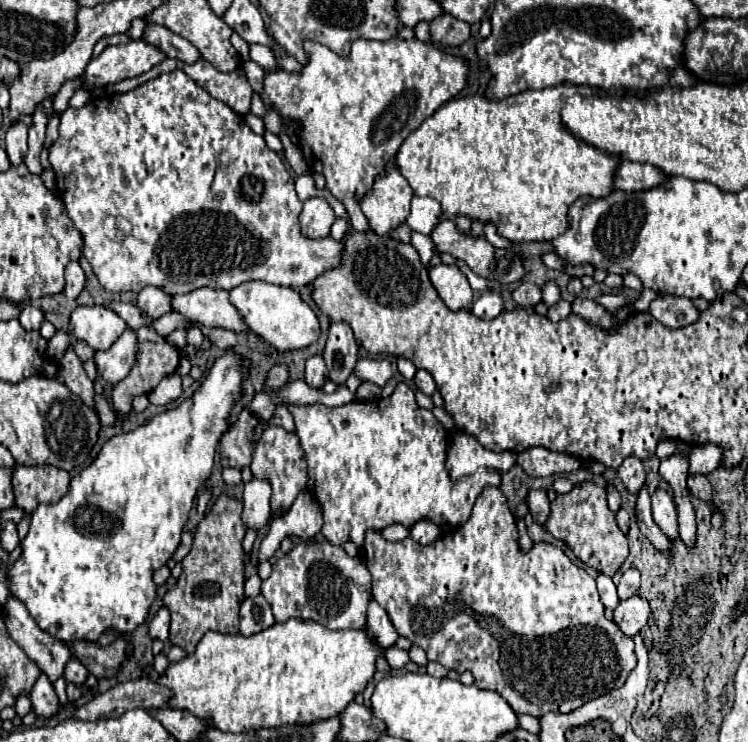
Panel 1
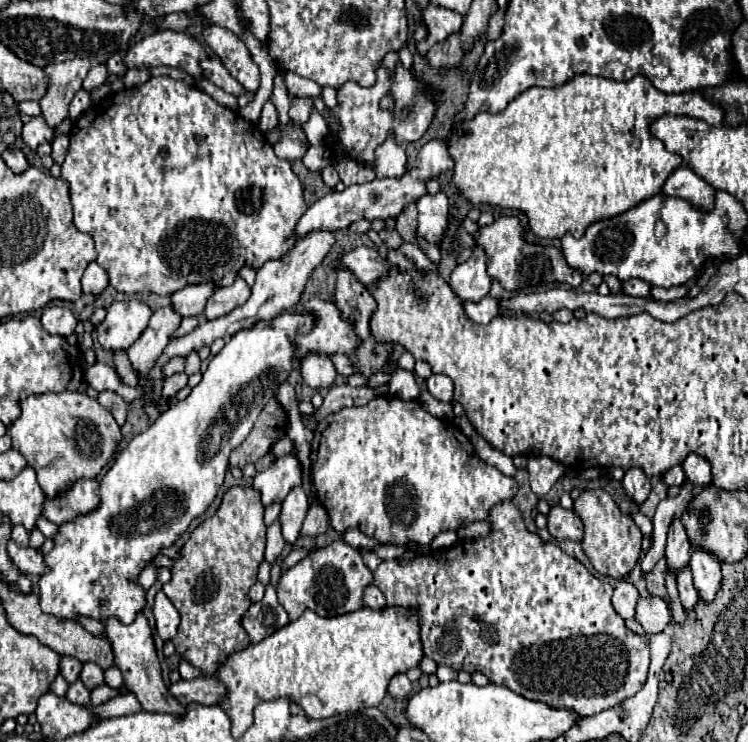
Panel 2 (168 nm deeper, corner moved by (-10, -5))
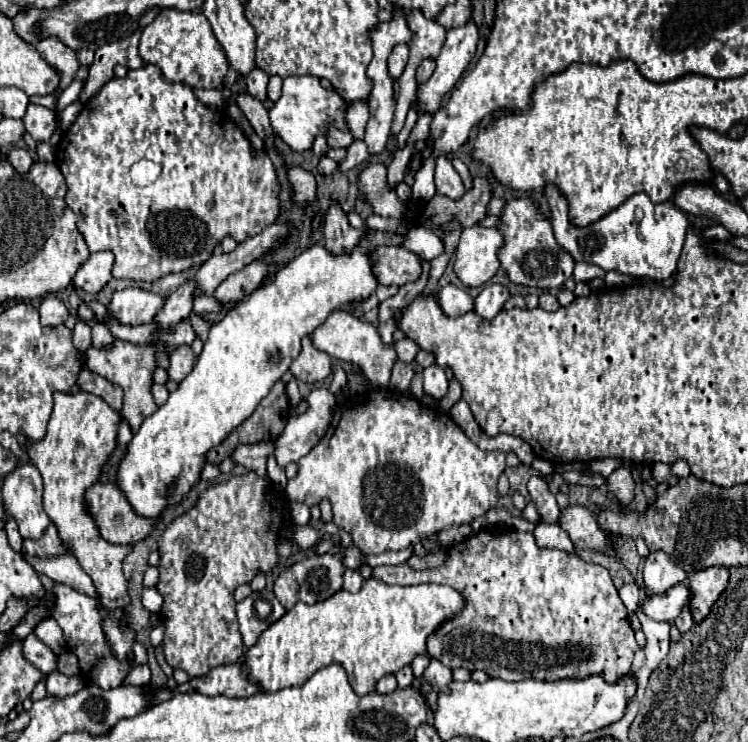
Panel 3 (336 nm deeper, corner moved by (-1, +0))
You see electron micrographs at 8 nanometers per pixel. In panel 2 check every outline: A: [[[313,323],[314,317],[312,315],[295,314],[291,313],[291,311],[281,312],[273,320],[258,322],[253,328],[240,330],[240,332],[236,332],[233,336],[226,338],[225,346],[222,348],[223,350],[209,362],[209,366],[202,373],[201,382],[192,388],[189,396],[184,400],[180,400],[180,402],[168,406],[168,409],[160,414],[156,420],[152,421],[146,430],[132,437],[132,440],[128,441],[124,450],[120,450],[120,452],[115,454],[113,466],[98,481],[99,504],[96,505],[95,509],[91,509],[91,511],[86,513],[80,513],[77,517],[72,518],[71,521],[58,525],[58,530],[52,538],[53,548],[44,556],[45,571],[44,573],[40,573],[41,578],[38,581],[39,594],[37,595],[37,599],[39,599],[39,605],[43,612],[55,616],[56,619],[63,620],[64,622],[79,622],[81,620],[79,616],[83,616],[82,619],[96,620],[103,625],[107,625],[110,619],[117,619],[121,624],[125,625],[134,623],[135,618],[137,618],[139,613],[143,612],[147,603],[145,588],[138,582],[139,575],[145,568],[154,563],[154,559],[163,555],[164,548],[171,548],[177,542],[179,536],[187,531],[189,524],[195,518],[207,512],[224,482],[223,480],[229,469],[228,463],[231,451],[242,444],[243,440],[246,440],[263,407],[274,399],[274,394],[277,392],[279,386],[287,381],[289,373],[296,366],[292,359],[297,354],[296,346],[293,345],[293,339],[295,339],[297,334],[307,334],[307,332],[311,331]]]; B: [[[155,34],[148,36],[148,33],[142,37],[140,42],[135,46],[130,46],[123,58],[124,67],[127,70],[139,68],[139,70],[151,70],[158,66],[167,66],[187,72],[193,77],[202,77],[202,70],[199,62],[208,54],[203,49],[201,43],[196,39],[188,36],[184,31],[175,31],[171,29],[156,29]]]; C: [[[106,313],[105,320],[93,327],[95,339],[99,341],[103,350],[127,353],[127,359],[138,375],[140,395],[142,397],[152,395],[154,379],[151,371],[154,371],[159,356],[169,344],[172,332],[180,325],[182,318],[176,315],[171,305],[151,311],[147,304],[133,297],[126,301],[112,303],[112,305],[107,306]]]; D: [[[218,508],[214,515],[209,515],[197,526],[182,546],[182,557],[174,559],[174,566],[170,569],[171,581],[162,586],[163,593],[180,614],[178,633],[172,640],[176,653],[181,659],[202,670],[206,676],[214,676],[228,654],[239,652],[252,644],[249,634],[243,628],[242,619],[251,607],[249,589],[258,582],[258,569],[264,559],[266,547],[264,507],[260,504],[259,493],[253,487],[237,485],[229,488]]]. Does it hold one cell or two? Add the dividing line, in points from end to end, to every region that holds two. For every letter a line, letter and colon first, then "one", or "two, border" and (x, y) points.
A: one
B: one
C: two, border (153, 311), (138, 337), (123, 350)
D: one

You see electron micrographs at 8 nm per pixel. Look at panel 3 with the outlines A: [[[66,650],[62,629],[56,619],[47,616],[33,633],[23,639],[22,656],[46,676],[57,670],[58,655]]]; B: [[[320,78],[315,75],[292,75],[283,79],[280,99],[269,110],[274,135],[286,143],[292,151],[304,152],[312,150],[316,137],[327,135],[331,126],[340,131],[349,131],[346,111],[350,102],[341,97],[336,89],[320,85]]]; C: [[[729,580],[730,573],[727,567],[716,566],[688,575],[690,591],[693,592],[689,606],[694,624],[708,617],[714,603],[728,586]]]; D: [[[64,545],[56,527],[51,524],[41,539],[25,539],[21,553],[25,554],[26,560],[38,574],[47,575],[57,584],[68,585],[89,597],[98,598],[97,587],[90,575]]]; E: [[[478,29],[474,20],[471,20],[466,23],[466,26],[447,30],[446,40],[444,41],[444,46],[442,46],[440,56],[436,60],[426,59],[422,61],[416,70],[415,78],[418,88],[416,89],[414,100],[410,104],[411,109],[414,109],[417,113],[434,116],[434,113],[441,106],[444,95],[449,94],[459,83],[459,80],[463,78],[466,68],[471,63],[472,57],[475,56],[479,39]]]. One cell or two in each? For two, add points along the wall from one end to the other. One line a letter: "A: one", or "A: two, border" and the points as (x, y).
A: two, border (33, 634), (45, 644), (57, 655)
B: one
C: one
D: two, border (68, 554), (45, 557), (26, 556)
E: two, border (436, 60), (433, 72), (424, 82), (418, 84)

